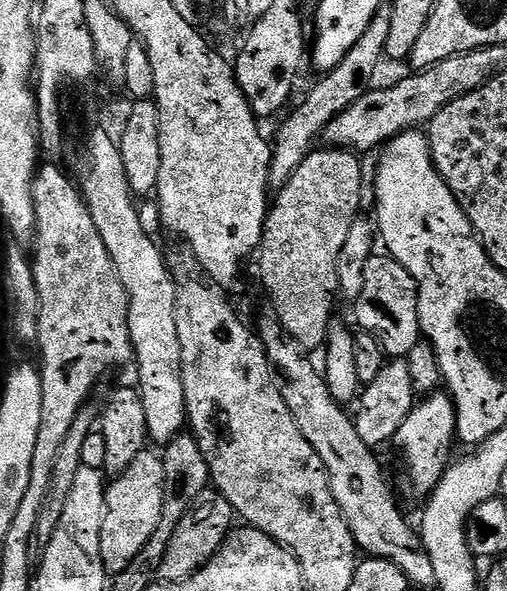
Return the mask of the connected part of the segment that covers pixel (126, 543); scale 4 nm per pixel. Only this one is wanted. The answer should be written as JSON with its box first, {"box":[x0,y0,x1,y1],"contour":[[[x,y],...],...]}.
{"box":[100,450,164,574],"contour":[[[146,450],[126,466],[121,476],[107,485],[104,494],[104,521],[100,527],[100,553],[104,571],[108,574],[125,572],[134,558],[142,554],[146,542],[162,522],[164,505],[164,461],[152,450]]]}

